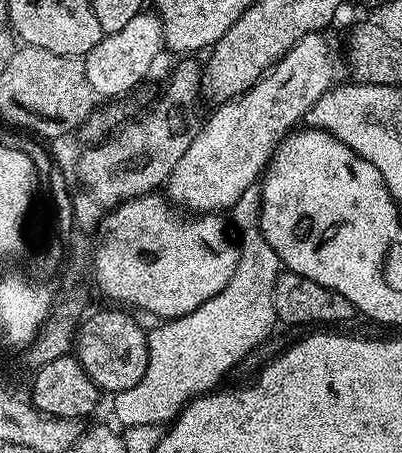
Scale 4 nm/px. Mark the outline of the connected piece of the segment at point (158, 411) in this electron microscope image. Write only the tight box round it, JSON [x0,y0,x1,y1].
[111,187,282,428]

